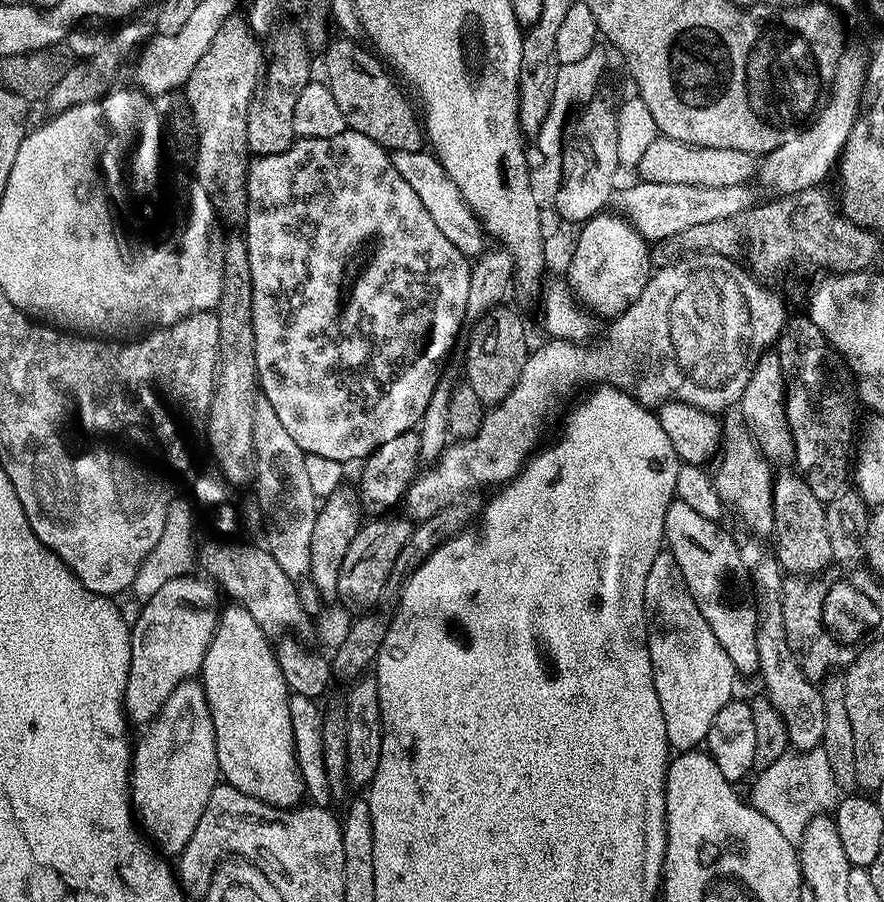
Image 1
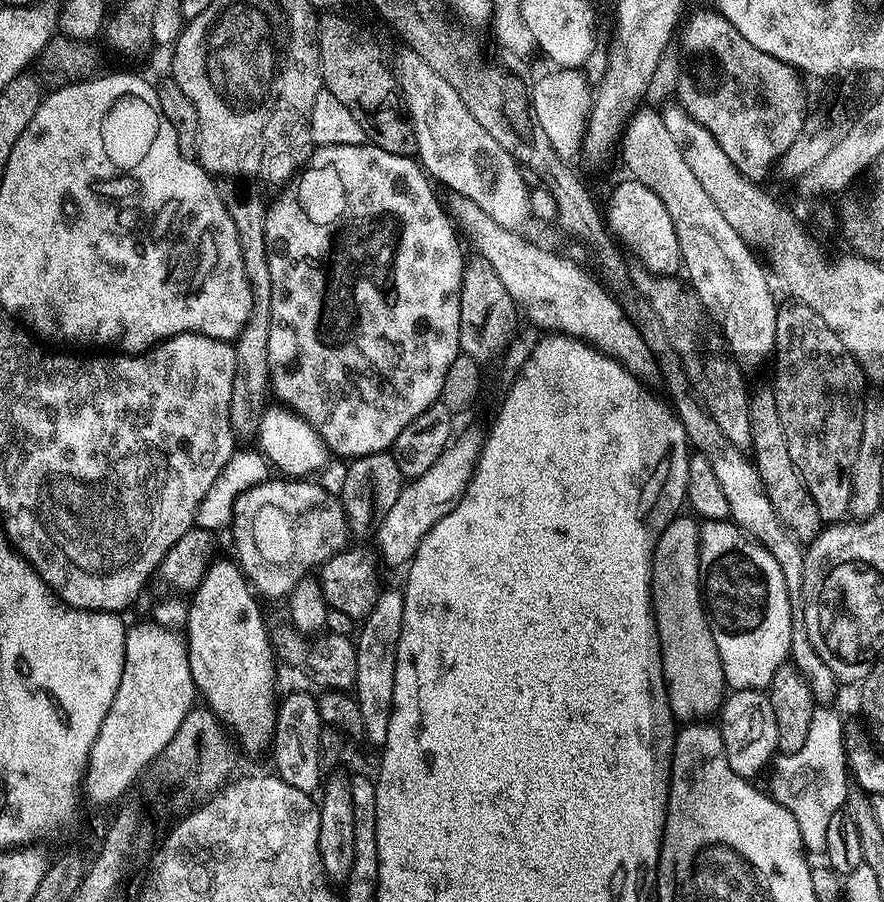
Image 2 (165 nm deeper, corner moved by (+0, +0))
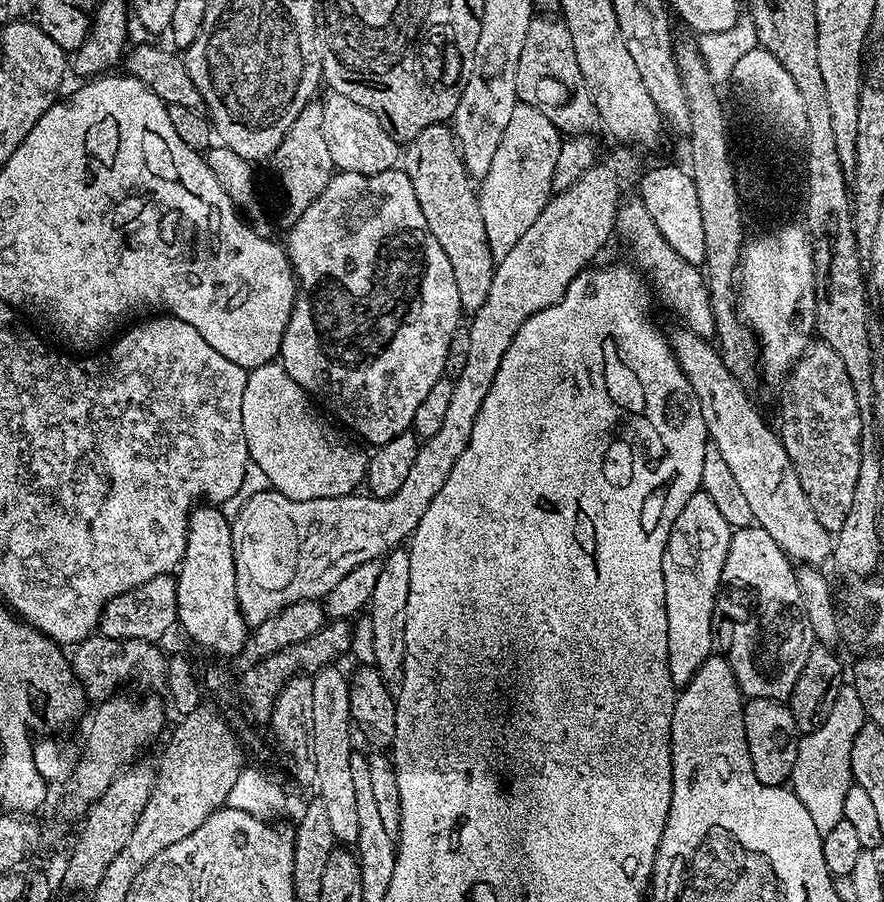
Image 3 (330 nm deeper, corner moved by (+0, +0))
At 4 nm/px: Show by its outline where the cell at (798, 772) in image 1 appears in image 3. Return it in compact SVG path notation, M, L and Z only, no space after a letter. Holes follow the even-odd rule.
M851 683L835 689L834 695L828 706L828 713L824 721L812 732L807 733L796 745L796 761L790 777L790 787L796 796L806 806L814 826L818 826L821 836L830 834L831 828L838 826L838 822L844 818L844 802L846 790L852 787L852 767L850 766L850 746L854 744L854 738L858 730L866 723L862 698L858 698L858 690Z

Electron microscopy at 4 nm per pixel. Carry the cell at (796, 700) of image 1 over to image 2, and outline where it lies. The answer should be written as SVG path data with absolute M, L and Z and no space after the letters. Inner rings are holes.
M677 353L664 362L658 376L659 379L664 379L664 384L668 387L669 397L667 396L667 399L670 401L672 411L675 412L676 417L680 419L686 430L689 445L699 455L710 458L710 466L714 469L719 484L722 485L727 504L730 505L732 523L737 524L743 532L747 532L752 539L758 541L767 552L774 554L774 562L778 562L778 566L786 578L786 590L792 607L792 621L790 622L791 663L795 664L807 677L808 684L811 686L812 697L816 699L817 705L831 705L832 699L836 696L838 681L834 670L830 670L830 666L826 666L826 662L822 662L818 650L814 650L814 642L810 642L810 634L806 634L806 621L803 617L805 545L788 531L788 527L782 522L782 518L778 518L778 514L762 486L762 478L758 474L756 465L752 462L751 455L741 445L730 442L730 438L726 438L726 434L722 434L718 422L714 422L714 418L710 418L710 414L700 402L700 397L692 391L692 384L688 380L684 363L680 361Z

